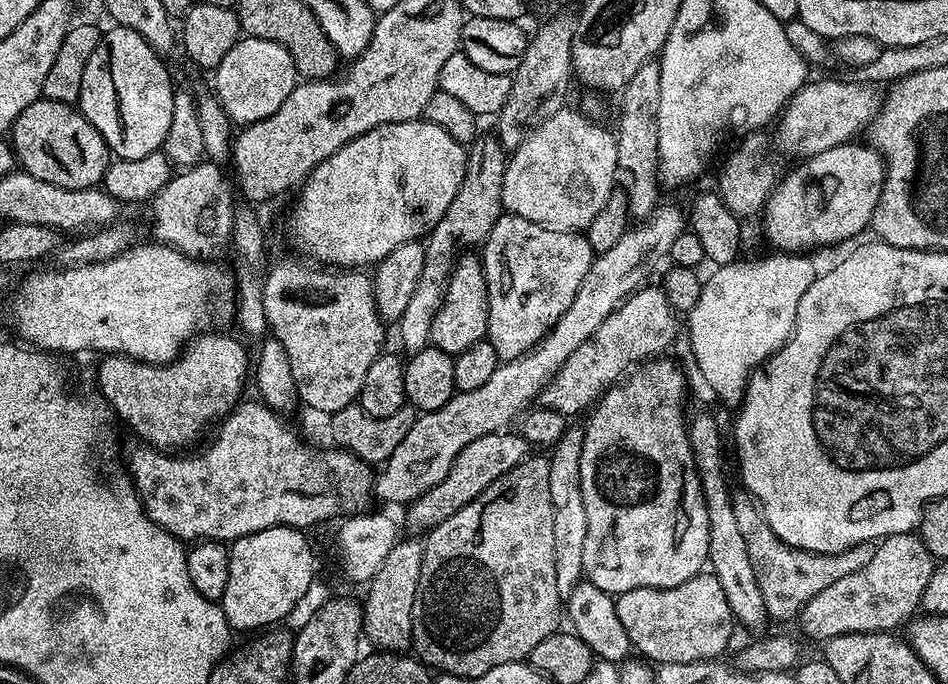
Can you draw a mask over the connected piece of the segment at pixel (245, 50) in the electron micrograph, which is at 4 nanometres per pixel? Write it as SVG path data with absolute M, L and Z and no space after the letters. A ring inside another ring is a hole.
M245 35L222 58L215 68L216 89L214 95L224 108L231 123L236 126L247 126L262 118L270 118L288 95L296 89L298 73L294 59L286 46L278 41Z

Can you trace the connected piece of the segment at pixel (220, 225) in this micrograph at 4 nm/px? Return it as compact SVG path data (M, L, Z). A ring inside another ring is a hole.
M201 162L177 171L160 193L152 197L152 232L159 243L203 261L229 251L238 208L232 205L232 188L220 168L216 162Z

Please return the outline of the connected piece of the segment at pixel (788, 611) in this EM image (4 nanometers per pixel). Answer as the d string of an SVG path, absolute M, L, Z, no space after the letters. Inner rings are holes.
M740 490L740 493L737 491L732 497L732 502L735 521L738 522L739 531L742 533L743 541L746 542L747 553L750 554L754 577L757 578L765 608L773 621L775 619L795 621L799 617L800 611L806 606L806 602L810 602L810 598L814 598L814 594L822 594L822 590L826 590L826 586L831 586L833 582L846 578L846 574L854 574L854 570L862 570L862 566L866 566L864 544L856 546L854 552L848 550L848 554L846 554L846 550L842 550L838 554L818 554L816 552L816 558L808 558L808 553L804 556L798 556L794 546L782 542L782 538L778 534L774 534L774 530L770 530L770 526L764 520L763 511L758 507L756 501L748 495L747 491Z

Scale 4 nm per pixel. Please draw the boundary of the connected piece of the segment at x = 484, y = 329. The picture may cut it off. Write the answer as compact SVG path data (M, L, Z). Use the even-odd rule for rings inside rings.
M464 254L456 261L444 301L430 322L431 347L455 357L462 350L470 350L474 342L485 339L488 334L488 287L484 277L484 265L479 255Z

